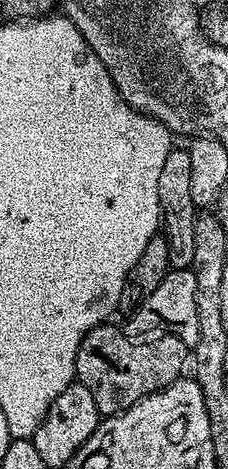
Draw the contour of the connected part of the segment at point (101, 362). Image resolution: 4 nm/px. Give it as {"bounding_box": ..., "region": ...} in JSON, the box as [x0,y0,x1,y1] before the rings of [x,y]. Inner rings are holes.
{"bounding_box":[76,322,190,417],"region":[[[105,322],[86,334],[78,346],[76,355],[76,380],[90,394],[94,394],[94,406],[98,406],[101,417],[114,416],[125,412],[130,406],[137,404],[143,396],[154,394],[175,380],[181,379],[184,363],[189,363],[190,348],[173,336],[157,335],[148,338],[145,344],[136,344],[133,337],[120,332]]]}

